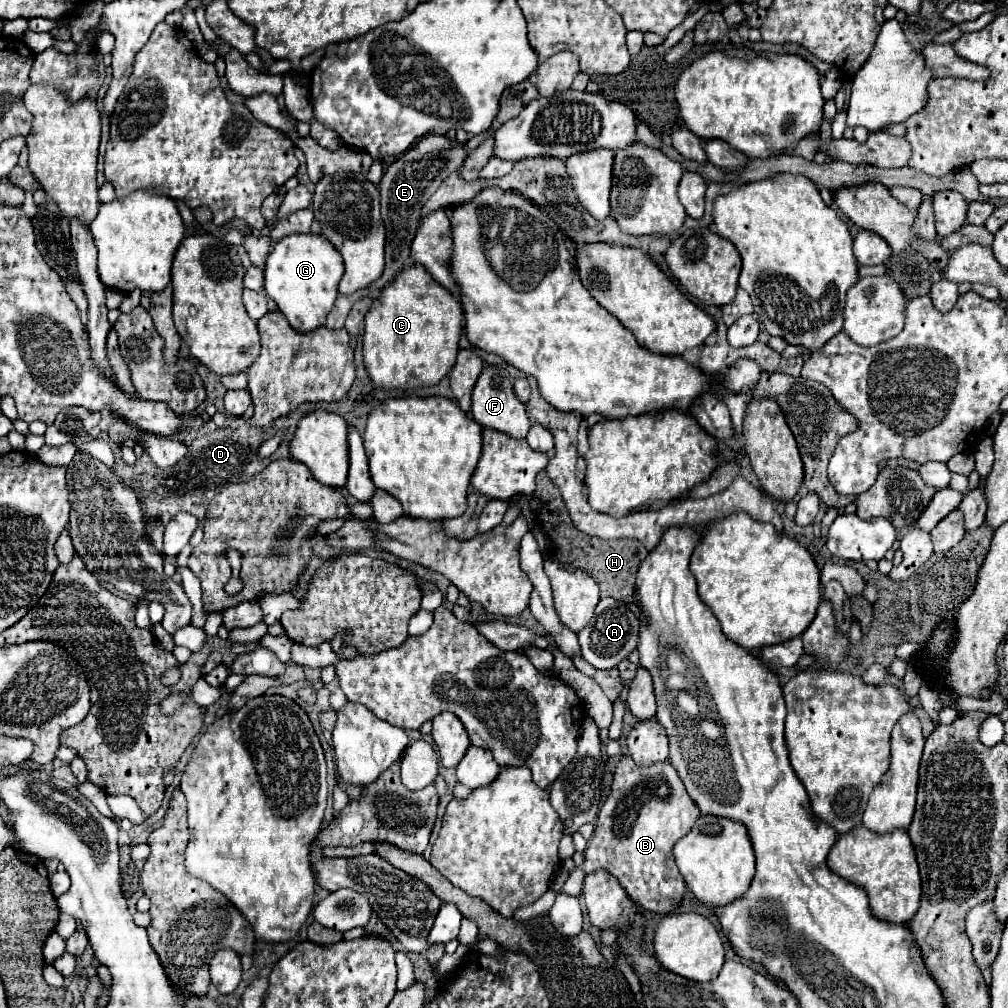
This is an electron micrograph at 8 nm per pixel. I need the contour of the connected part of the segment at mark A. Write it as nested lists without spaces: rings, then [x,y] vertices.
[[[602,598],[596,606],[594,618],[588,622],[584,630],[578,632],[578,640],[586,662],[590,662],[596,668],[610,670],[616,668],[620,660],[628,658],[628,654],[638,648],[638,634],[640,634],[640,622],[634,616],[634,612],[614,598]]]

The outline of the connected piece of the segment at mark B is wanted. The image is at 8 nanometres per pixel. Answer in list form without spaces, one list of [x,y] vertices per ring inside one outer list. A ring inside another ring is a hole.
[[[628,754],[622,756],[614,770],[612,794],[608,796],[596,818],[596,830],[592,840],[588,842],[584,864],[569,874],[560,892],[548,889],[534,904],[519,908],[513,918],[529,921],[543,917],[560,893],[579,897],[585,876],[592,874],[594,870],[606,870],[608,874],[616,876],[620,884],[626,888],[628,896],[638,906],[650,912],[668,914],[676,910],[686,894],[686,882],[678,872],[672,848],[676,840],[690,832],[698,816],[698,806],[688,796],[682,780],[678,778],[670,762],[660,762],[644,768],[634,764],[634,760]]]

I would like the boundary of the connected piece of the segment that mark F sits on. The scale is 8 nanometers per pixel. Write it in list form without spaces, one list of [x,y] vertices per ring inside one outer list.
[[[504,364],[498,366],[486,366],[484,372],[480,374],[474,392],[472,392],[472,416],[474,420],[484,426],[484,428],[494,428],[500,430],[504,434],[508,434],[510,438],[522,440],[528,434],[530,428],[530,420],[526,416],[526,406],[522,402],[518,402],[514,390],[512,390],[512,376],[516,374],[516,370],[508,370]]]

